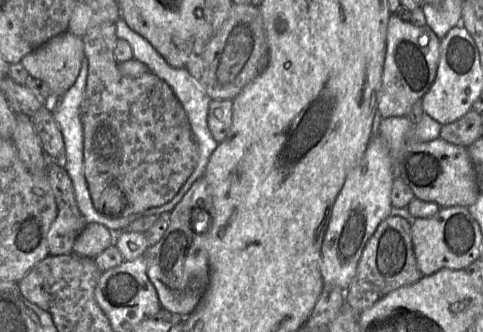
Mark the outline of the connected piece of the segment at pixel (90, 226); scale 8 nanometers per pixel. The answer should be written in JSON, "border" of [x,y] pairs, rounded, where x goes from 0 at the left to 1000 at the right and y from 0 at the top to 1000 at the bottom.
{"border":[[[182,672],[157,717],[147,762],[195,780],[226,741],[240,708],[203,672]]]}

